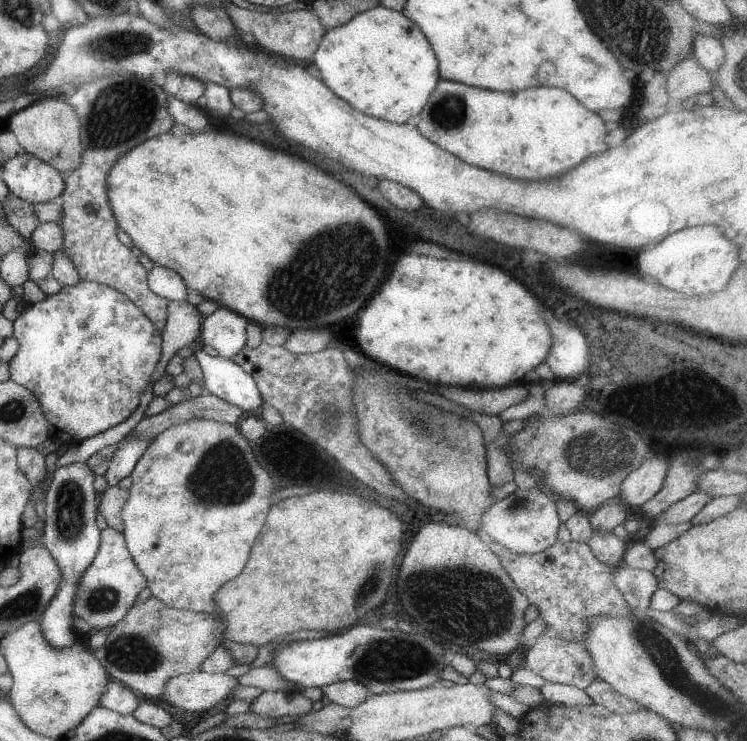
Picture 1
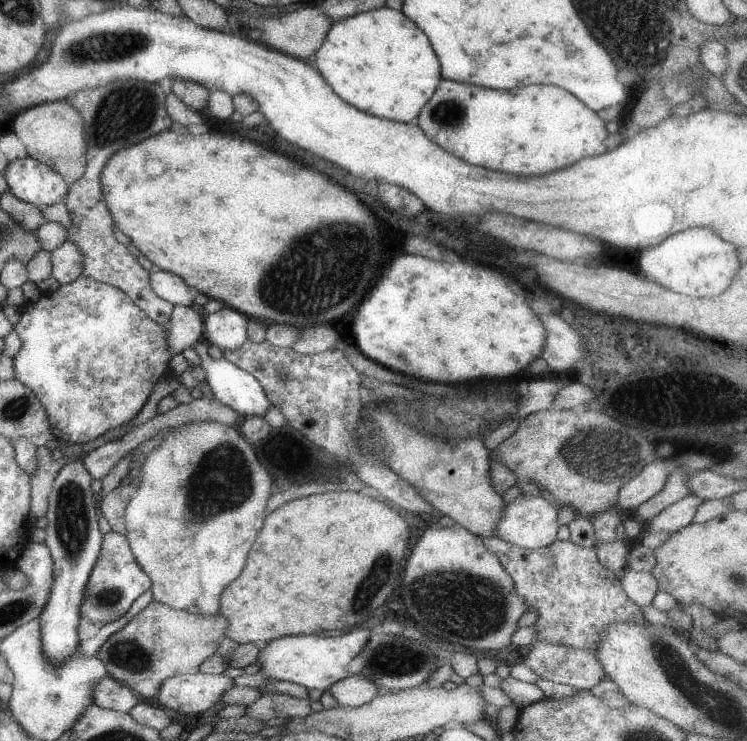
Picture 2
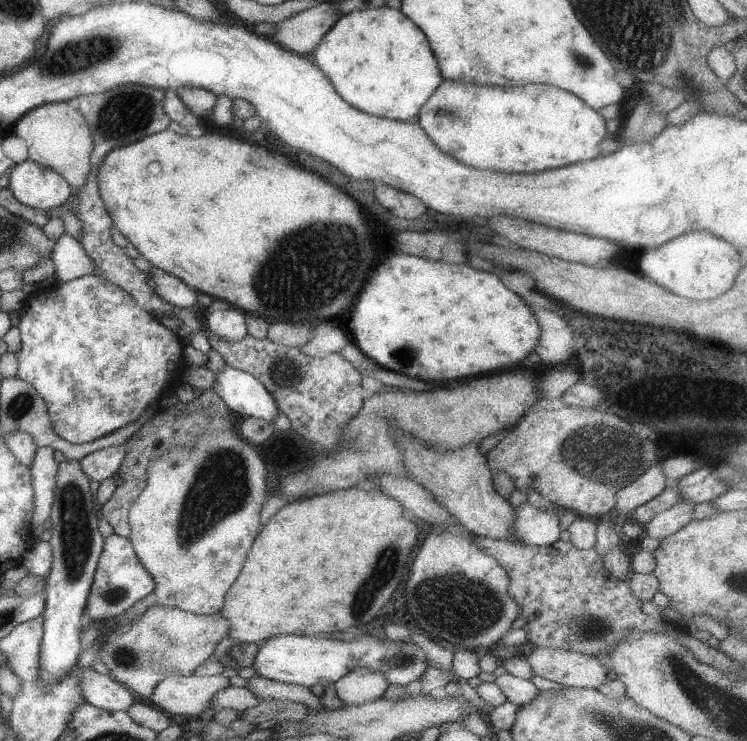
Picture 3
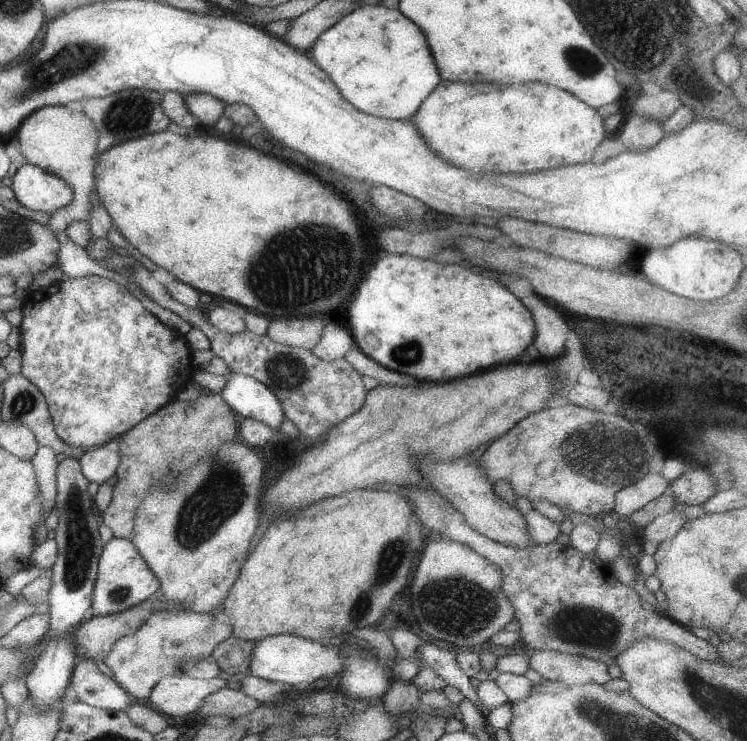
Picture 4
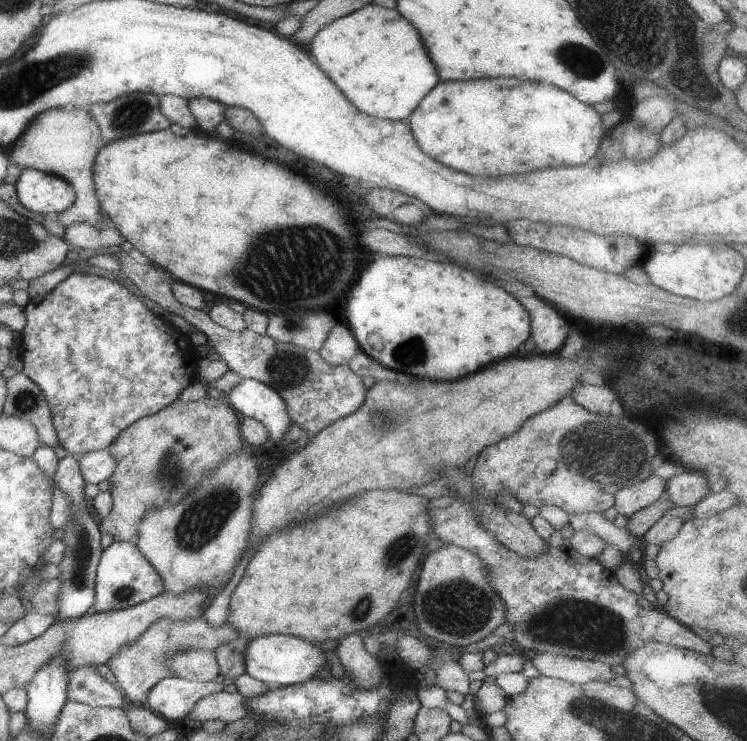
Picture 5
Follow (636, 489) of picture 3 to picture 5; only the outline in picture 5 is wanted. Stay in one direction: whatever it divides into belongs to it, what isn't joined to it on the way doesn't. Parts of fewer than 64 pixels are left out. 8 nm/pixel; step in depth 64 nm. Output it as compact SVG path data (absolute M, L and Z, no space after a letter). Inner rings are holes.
M652 474L643 481L621 488L615 494L615 509L622 516L632 516L662 496L665 492L666 481Z

